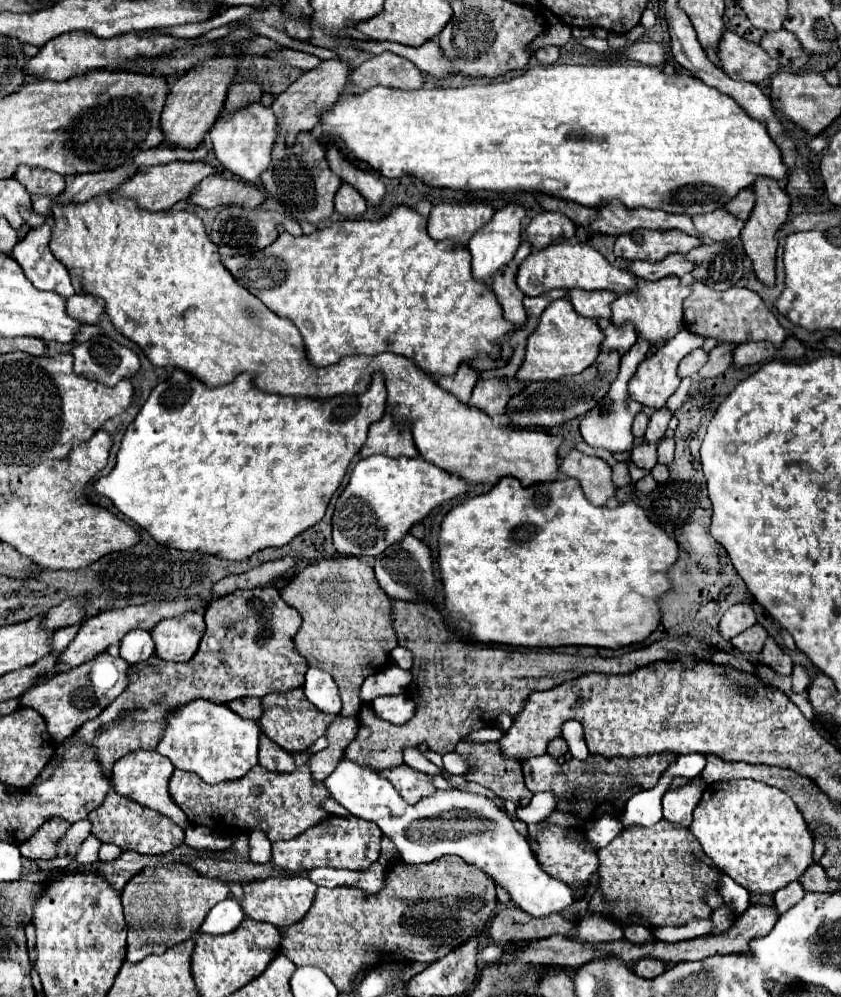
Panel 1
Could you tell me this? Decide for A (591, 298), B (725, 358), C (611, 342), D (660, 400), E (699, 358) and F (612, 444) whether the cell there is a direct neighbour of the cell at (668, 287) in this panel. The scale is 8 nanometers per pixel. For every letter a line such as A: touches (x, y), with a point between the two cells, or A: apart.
A: touches (610, 307)
B: apart
C: touches (623, 323)
D: touches (671, 337)
E: apart
F: touches (645, 341)

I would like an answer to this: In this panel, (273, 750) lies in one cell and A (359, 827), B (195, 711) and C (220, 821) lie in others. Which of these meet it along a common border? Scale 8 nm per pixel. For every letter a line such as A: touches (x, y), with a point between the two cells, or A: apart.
A: apart
B: touches (258, 748)
C: touches (276, 772)

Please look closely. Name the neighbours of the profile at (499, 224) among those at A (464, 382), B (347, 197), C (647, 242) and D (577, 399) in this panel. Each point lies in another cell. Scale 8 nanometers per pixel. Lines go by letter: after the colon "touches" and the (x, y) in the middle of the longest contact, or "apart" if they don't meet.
A: apart
B: apart
C: apart
D: apart

